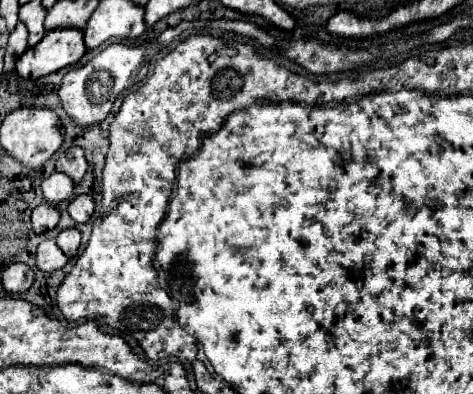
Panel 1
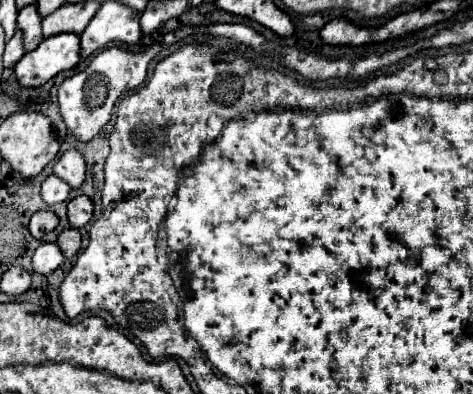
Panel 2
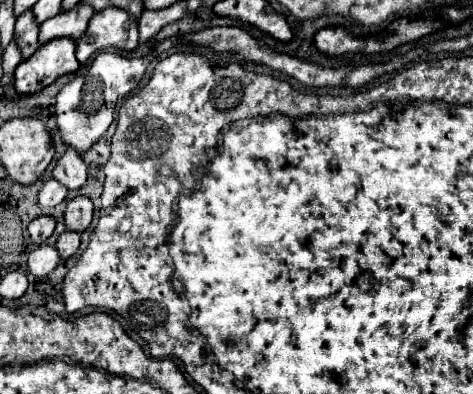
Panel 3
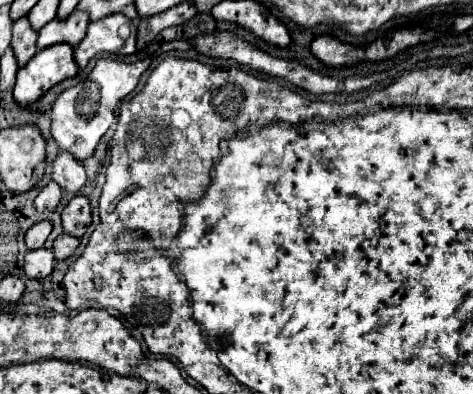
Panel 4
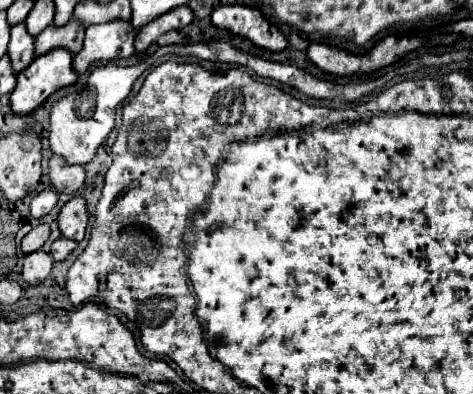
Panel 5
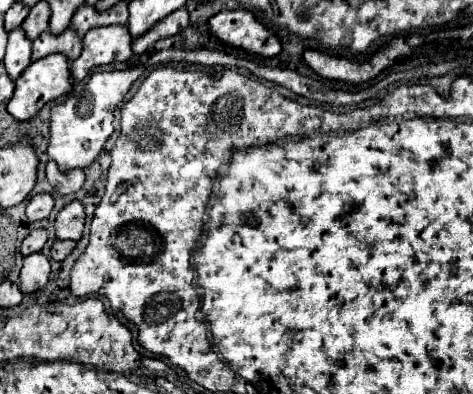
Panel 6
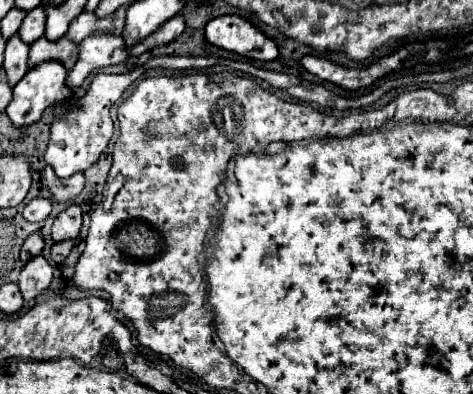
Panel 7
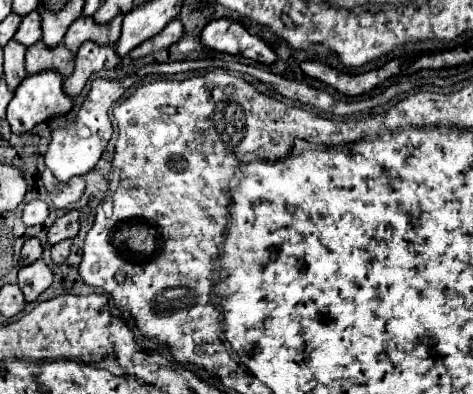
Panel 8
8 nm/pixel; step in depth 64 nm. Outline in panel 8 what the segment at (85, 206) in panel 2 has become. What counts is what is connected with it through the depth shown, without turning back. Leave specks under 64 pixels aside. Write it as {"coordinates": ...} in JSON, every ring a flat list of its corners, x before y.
{"coordinates":[[68,210,64,216,60,216,48,230,48,242,58,244,62,240,74,238,80,230,80,212,78,210]]}

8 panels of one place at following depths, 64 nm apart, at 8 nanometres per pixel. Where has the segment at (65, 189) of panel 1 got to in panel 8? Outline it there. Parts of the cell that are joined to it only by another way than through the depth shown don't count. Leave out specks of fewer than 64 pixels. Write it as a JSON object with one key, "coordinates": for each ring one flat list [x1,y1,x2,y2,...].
{"coordinates":[[32,200,24,206,24,224,34,226,34,224,42,224,48,216,48,204,42,200]]}

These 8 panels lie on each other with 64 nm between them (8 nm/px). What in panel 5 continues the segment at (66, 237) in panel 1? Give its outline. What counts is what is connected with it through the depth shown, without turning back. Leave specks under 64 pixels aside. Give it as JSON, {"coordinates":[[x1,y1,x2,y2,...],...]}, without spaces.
{"coordinates":[[60,236,60,238,52,244,50,254,52,254,54,260,64,260,76,246,78,246,78,242,74,242,74,240,66,240,64,236]]}

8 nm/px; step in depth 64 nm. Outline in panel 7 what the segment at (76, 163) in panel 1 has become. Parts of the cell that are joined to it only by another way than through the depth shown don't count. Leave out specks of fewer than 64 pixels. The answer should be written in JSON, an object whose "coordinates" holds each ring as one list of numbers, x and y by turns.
{"coordinates":[[46,166,44,172,46,172,48,188,50,188,50,192,54,194,54,198,56,198,58,202,76,198,76,196,82,192,82,188,84,188,84,174,82,174,82,172,76,172,76,176,70,176,68,180,60,180,60,178,54,174,52,166]]}

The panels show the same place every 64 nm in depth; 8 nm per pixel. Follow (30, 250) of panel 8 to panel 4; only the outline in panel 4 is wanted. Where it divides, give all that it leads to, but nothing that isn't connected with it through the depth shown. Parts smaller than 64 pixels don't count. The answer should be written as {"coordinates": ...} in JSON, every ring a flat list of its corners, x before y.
{"coordinates":[[48,220,32,224,30,230,26,232,26,246,32,250,40,248,46,242,46,238,50,236,50,232,52,232,52,222,48,222]]}

